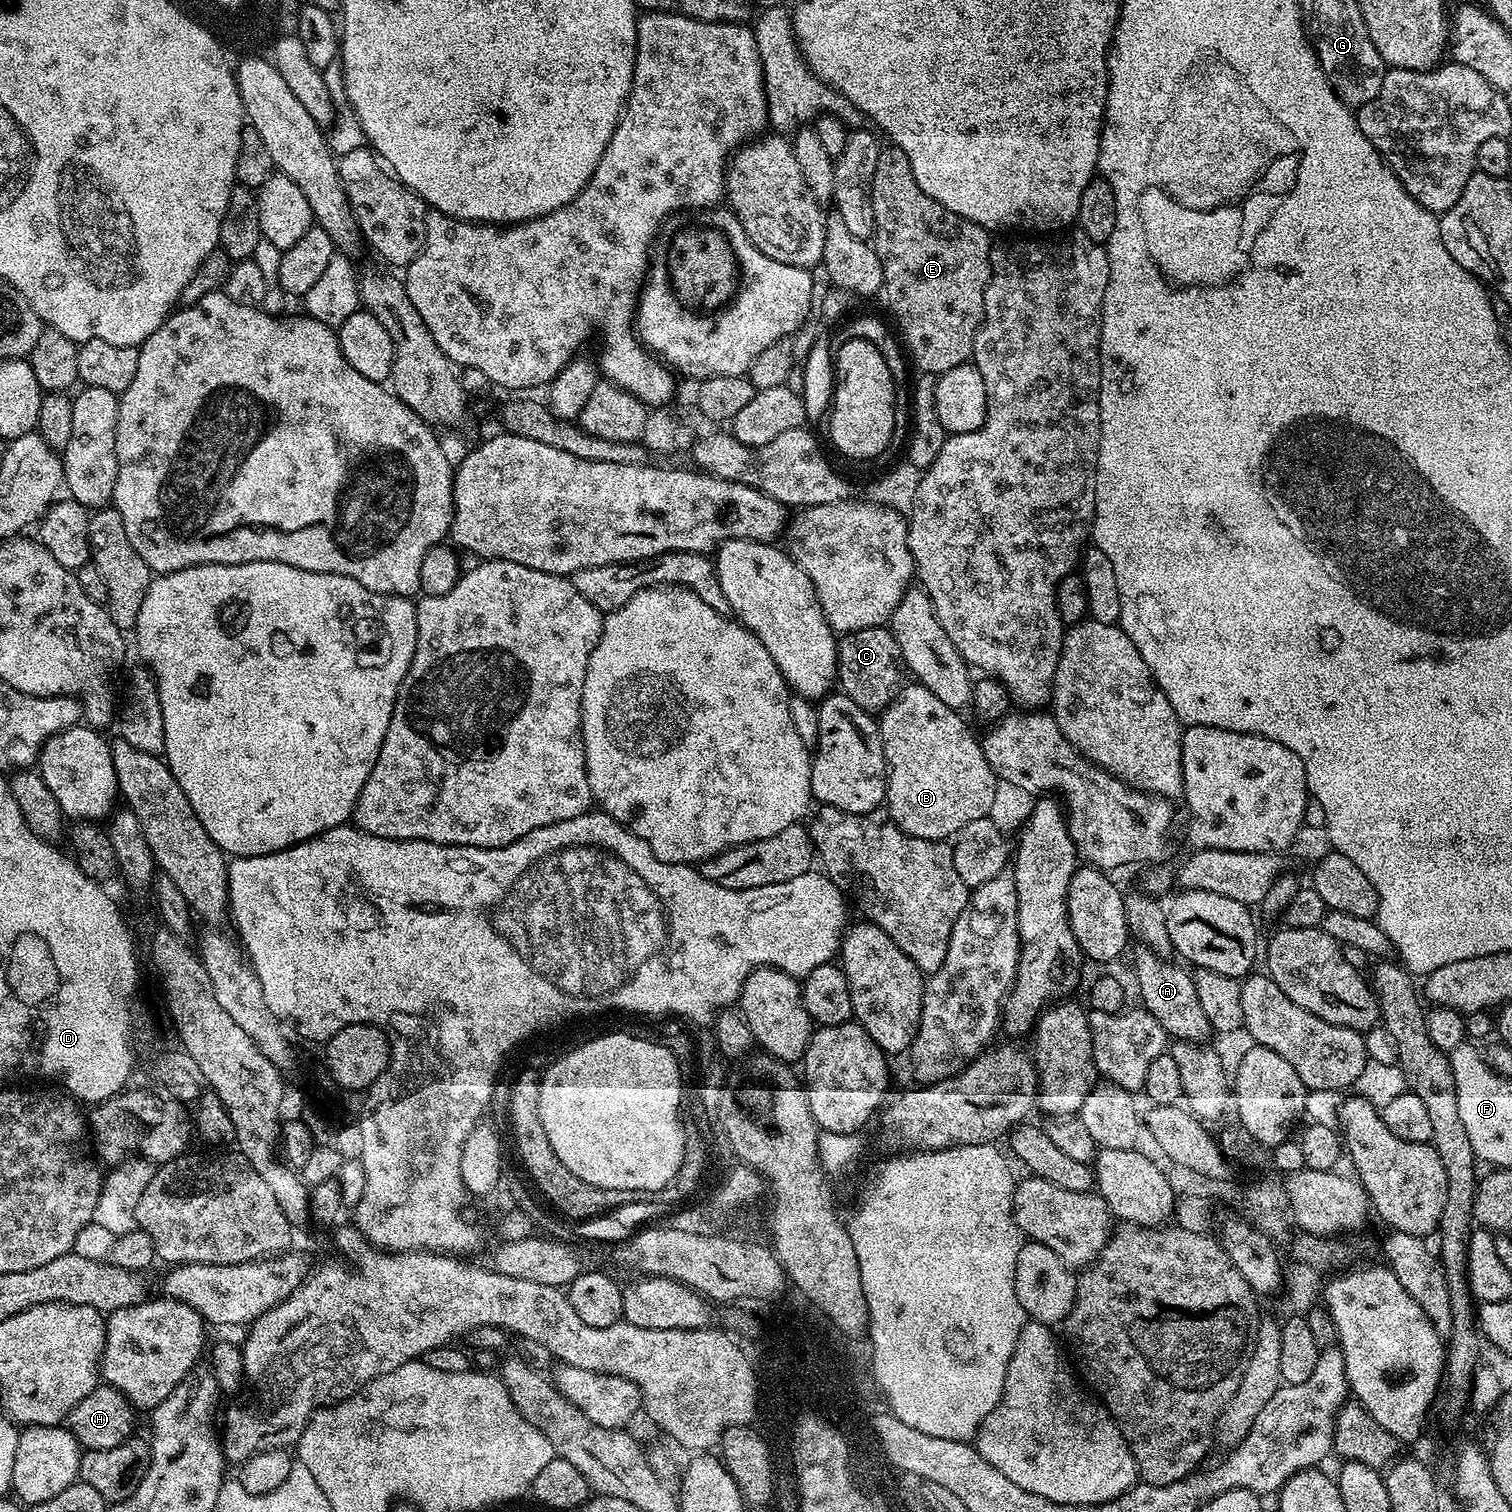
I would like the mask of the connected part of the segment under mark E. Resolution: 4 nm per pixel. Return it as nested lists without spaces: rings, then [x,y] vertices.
[[[895,146],[881,147],[878,154],[872,183],[872,209],[876,227],[874,247],[882,262],[884,279],[882,296],[888,299],[898,332],[900,327],[899,335],[907,355],[916,359],[919,371],[924,374],[949,372],[954,366],[969,363],[976,332],[984,321],[984,295],[992,273],[990,254],[994,240],[988,237],[991,236],[989,229],[954,214],[954,210],[946,210],[942,202],[930,198],[930,194],[918,186],[918,178],[914,178],[910,158]]]

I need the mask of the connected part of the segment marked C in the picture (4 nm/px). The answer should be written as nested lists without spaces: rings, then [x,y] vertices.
[[[887,627],[867,628],[843,633],[836,645],[836,684],[854,706],[869,714],[889,708],[906,686],[906,669],[894,634]]]

